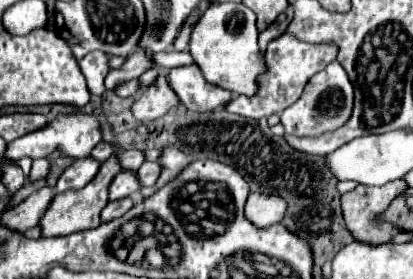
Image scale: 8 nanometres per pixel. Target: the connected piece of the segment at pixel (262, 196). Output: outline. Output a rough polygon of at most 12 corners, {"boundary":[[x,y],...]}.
{"boundary":[[252,192],[246,218],[260,228],[280,222],[288,202]]}

